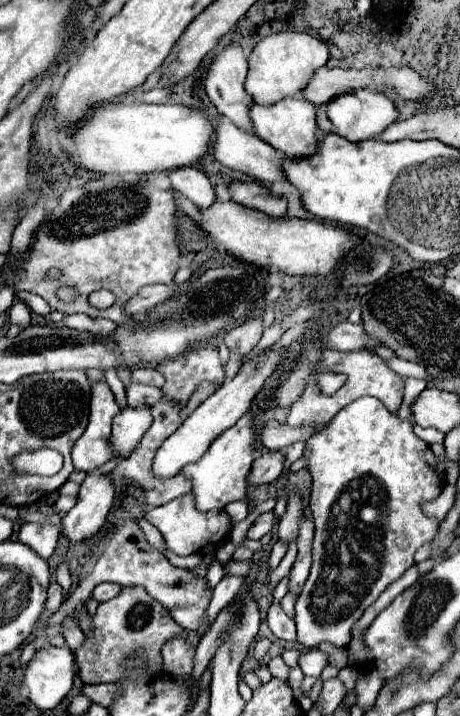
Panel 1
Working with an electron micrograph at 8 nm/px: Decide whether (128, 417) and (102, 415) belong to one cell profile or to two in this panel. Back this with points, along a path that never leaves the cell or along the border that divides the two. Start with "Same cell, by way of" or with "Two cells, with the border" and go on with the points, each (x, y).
Two cells, with the border (114, 457), (114, 452), (109, 444), (112, 421), (122, 409)

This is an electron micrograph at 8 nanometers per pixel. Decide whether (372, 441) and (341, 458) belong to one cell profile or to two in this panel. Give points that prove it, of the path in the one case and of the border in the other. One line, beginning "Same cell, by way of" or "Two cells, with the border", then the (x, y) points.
Same cell, by way of (357, 451)

